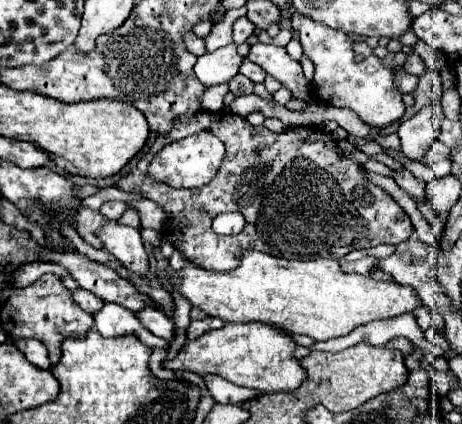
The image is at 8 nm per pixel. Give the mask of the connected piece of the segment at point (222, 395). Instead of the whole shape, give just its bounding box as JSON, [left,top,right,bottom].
[204,376,262,404]

